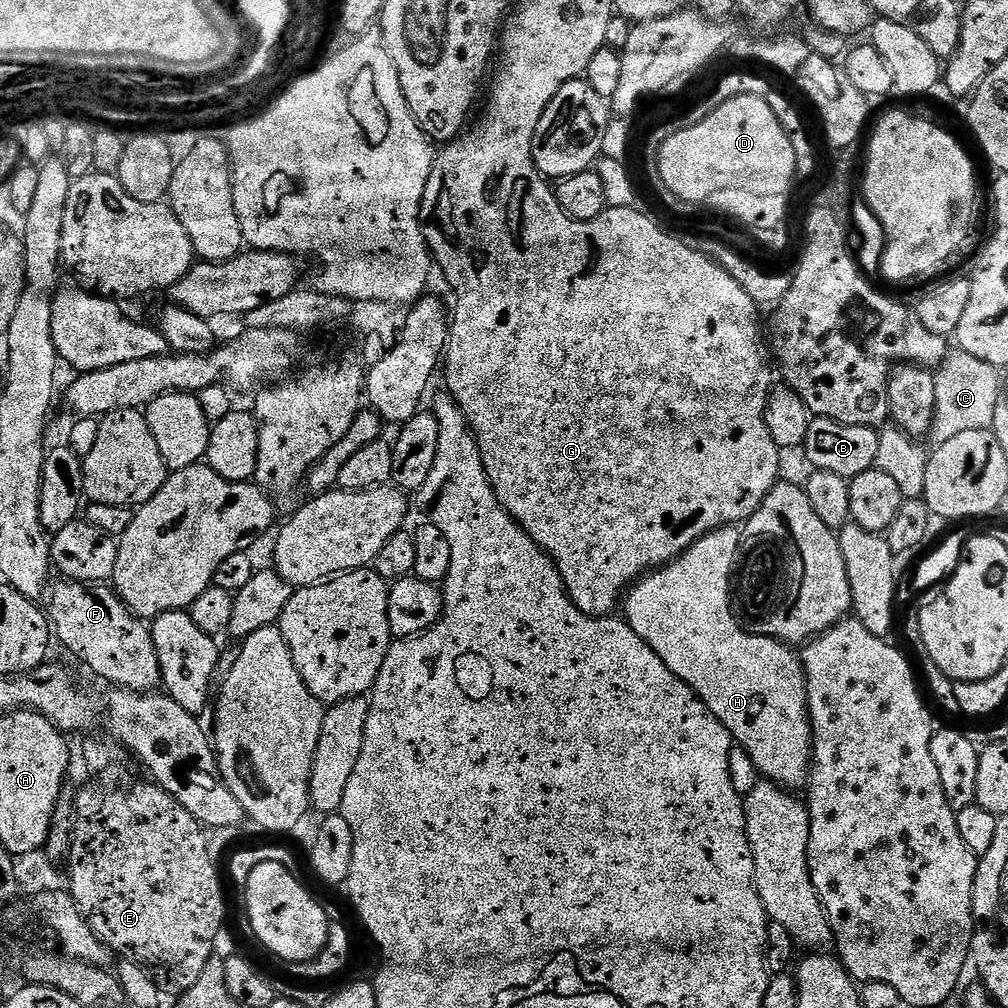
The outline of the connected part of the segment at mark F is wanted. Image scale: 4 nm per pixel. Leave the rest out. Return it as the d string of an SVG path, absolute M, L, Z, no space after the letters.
M64 580L56 589L53 587L50 592L50 600L52 596L52 612L50 608L50 627L54 633L55 639L60 640L60 644L72 656L77 656L90 671L96 676L101 676L104 680L109 680L109 685L117 688L128 688L132 692L155 692L161 687L160 667L158 666L158 654L154 650L154 638L152 637L152 629L140 617L134 615L125 604L120 600L120 595L116 593L115 588L107 583L103 584L80 584L77 580Z

